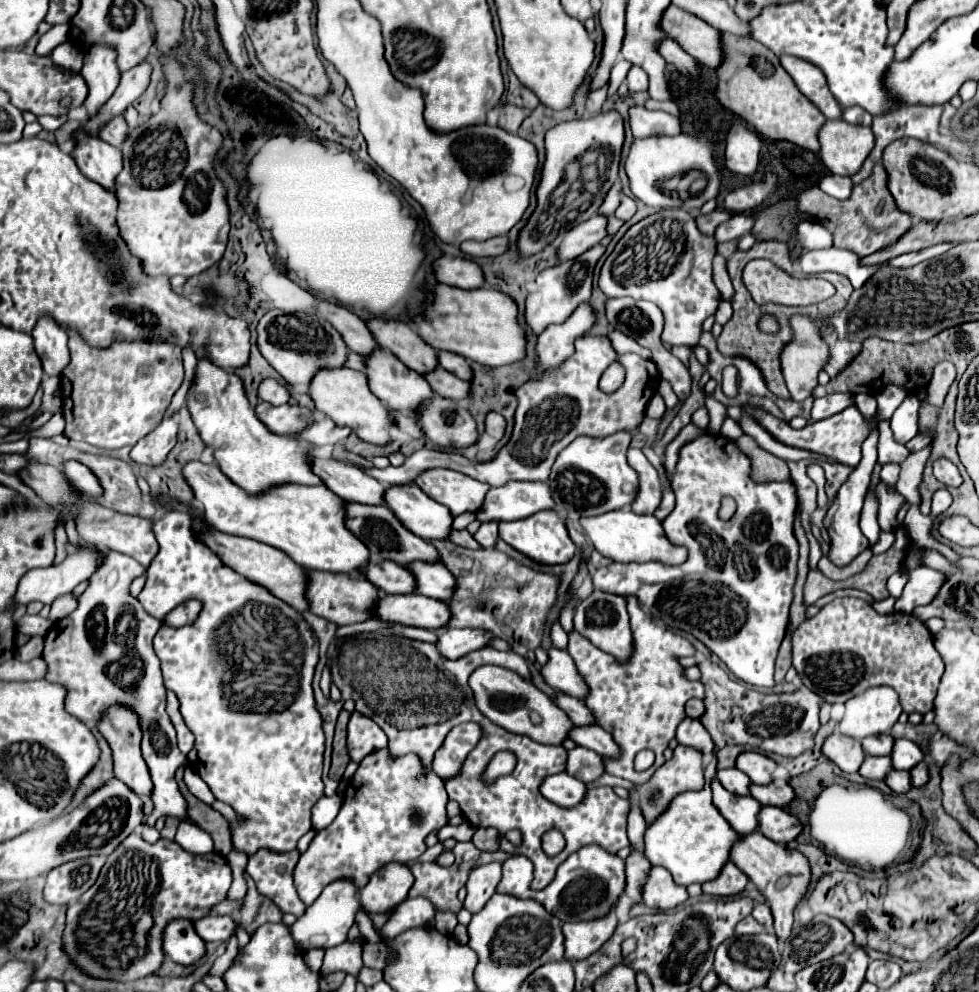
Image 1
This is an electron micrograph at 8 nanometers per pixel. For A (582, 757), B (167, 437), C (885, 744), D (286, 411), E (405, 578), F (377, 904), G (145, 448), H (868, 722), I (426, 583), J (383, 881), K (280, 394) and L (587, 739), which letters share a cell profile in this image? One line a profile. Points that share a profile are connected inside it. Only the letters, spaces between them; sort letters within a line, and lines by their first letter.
A
B G
C
D
E
F J
H
I
K
L

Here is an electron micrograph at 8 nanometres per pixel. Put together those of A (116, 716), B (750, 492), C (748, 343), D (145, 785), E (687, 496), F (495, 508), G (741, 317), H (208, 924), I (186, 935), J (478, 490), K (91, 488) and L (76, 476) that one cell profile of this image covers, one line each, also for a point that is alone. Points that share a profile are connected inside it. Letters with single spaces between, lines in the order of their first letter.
A D
B E
C G
F
H
I
J
K L

